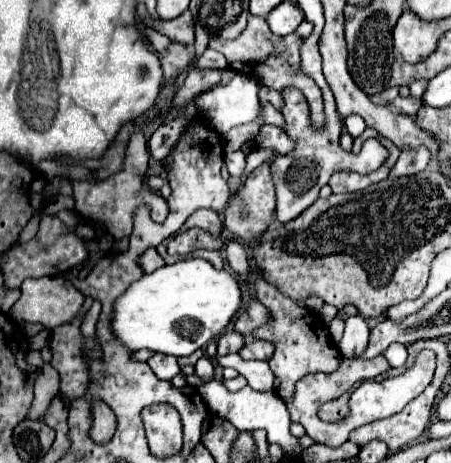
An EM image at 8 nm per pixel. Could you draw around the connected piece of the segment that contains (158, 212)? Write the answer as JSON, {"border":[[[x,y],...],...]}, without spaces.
{"border":[[[137,129],[127,145],[127,157],[125,157],[125,167],[123,171],[119,171],[117,175],[105,179],[103,183],[87,183],[87,181],[77,181],[73,183],[73,197],[75,197],[75,211],[81,213],[83,217],[91,219],[91,221],[99,221],[107,233],[113,235],[113,239],[123,239],[131,235],[133,229],[133,211],[139,205],[149,205],[151,207],[151,219],[155,223],[165,221],[169,207],[167,201],[153,193],[151,189],[147,189],[143,185],[143,177],[147,173],[147,165],[149,165],[149,149],[147,149],[147,141],[143,137],[143,133]]]}

